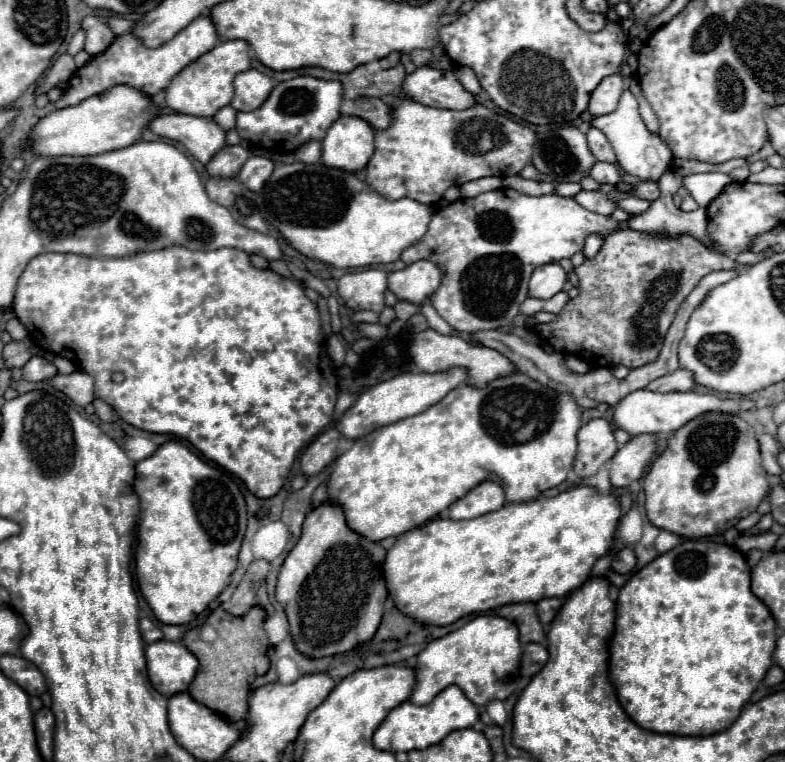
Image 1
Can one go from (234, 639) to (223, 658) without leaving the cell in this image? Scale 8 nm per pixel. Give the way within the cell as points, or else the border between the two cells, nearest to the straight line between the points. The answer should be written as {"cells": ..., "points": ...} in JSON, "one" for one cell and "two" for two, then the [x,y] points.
{"cells":"one","points":[[230,648]]}

